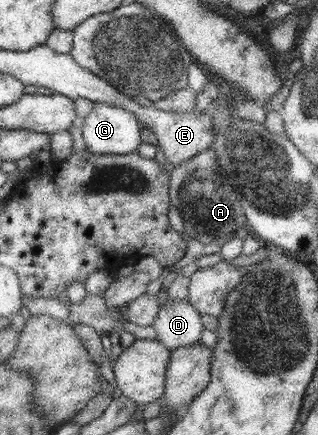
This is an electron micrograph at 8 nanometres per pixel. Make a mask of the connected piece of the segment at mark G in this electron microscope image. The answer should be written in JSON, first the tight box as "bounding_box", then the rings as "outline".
{"bounding_box":[81,102,143,155],"outline":[[[96,102],[81,127],[86,149],[96,155],[136,152],[143,143],[138,122],[128,110]]]}

